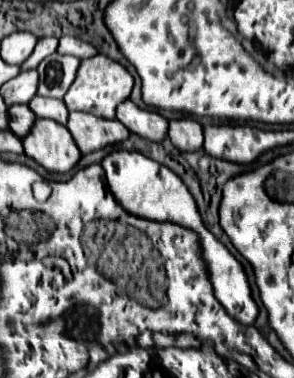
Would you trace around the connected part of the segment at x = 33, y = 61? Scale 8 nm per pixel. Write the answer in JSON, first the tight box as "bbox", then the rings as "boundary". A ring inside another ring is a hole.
{"bbox":[22,38,58,70],"boundary":[[[40,38],[38,40],[38,44],[36,44],[36,48],[34,48],[34,52],[28,56],[28,60],[22,64],[22,70],[32,70],[32,68],[36,68],[46,56],[50,56],[50,54],[54,54],[56,52],[56,48],[58,48],[58,38]]]}

